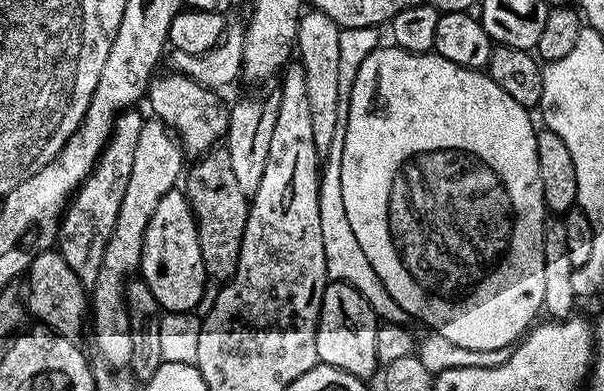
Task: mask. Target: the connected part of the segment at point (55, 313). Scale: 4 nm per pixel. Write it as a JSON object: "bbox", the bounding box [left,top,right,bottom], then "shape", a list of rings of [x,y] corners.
{"bbox":[25,250,89,337],"shape":[[[48,250],[38,253],[32,259],[31,267],[25,273],[25,281],[27,280],[27,300],[25,296],[25,308],[28,313],[31,312],[36,316],[38,323],[42,327],[56,332],[58,336],[78,337],[78,332],[85,328],[85,321],[89,316],[89,294],[85,289],[82,280],[77,278],[77,274],[73,274],[73,270],[69,270],[69,262],[65,262],[65,258],[57,250]]]}

